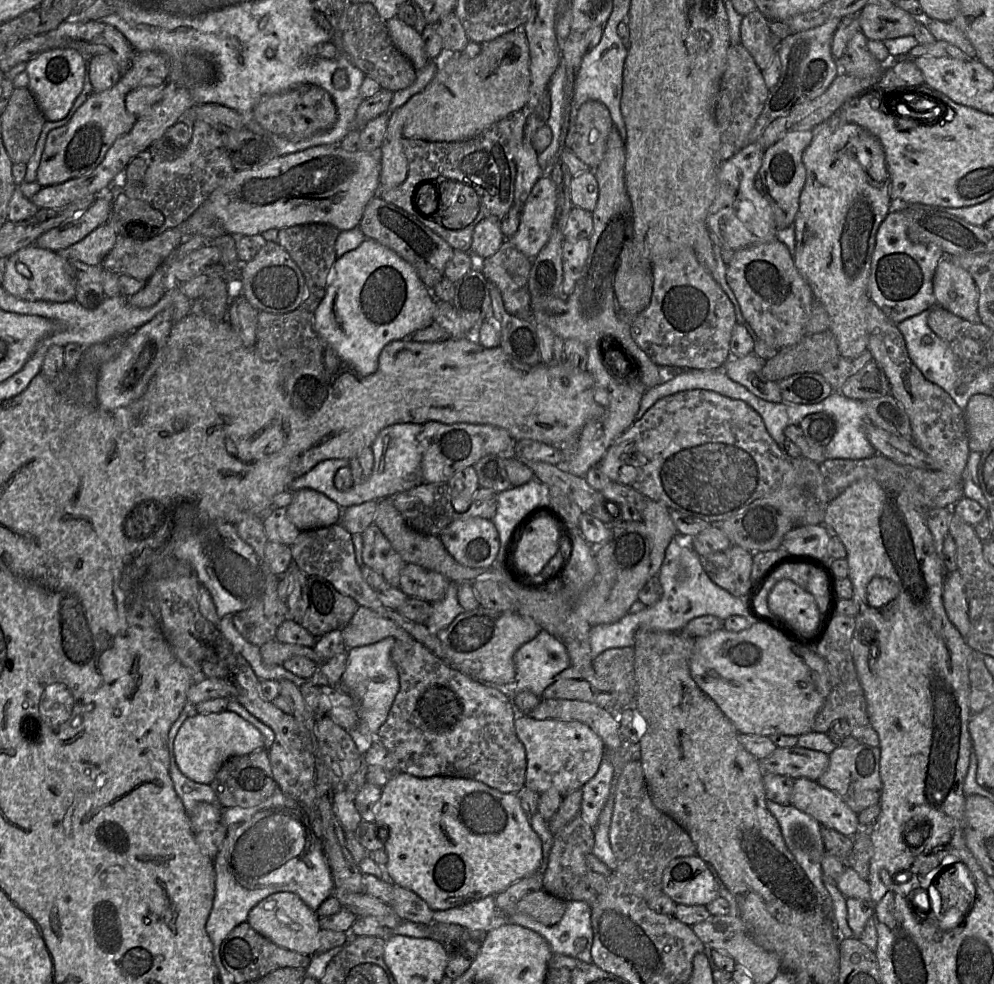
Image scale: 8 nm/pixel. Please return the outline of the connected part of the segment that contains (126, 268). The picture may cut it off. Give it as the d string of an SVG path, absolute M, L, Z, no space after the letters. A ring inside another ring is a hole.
M187 221L146 241L117 235L113 248L102 261L102 267L147 282L184 241L186 234Z

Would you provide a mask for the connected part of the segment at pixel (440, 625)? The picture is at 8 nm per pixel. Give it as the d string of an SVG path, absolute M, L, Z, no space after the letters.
M450 582L445 596L432 604L430 617L425 625L428 629L438 633L447 628L461 613L465 612L458 602L457 591L459 583Z

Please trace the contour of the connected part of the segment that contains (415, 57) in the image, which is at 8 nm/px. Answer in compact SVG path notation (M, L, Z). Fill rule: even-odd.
M394 17L386 21L386 27L394 45L411 61L416 71L421 70L430 62L422 35L413 26Z

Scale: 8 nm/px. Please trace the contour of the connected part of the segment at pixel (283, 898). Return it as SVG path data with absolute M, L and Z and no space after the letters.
M284 891L269 895L250 910L246 922L282 948L308 956L316 954L317 934L321 929L319 916L295 893Z

